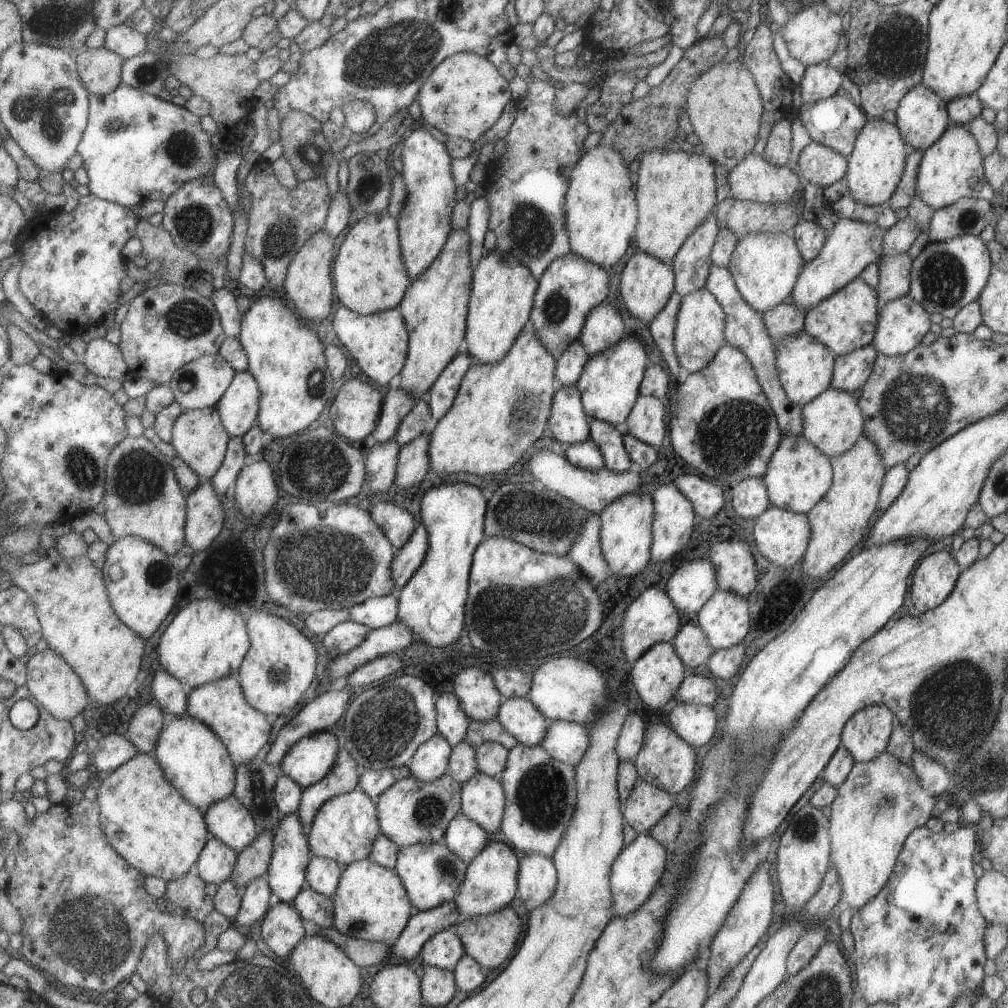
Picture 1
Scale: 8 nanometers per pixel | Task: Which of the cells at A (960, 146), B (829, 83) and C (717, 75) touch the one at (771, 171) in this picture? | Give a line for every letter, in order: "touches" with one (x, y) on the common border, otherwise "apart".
A: apart
B: apart
C: touches (739, 160)

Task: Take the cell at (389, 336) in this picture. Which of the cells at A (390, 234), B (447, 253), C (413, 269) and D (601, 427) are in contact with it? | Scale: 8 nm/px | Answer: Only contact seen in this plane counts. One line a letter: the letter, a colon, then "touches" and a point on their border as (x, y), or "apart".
A: touches (364, 314)
B: touches (407, 338)
C: apart
D: apart

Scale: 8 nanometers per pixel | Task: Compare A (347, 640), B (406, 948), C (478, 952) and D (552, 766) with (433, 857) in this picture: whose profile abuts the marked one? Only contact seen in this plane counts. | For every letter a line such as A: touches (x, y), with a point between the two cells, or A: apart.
A: apart
B: touches (435, 906)
C: apart
D: apart

